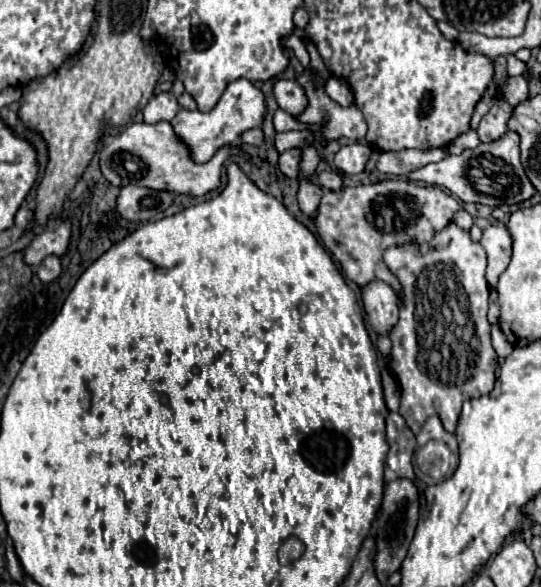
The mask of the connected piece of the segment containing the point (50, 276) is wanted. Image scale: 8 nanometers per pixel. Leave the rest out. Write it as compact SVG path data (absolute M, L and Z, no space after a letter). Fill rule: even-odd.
M48 256L42 260L42 264L38 266L38 278L42 282L52 282L60 276L62 268L60 268L60 258L58 256Z

